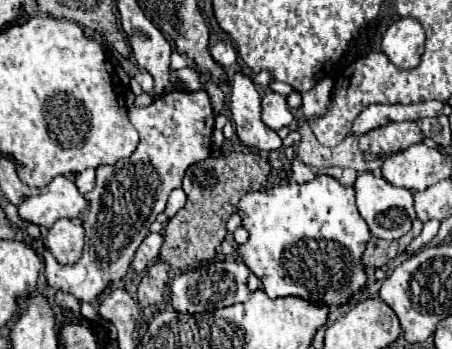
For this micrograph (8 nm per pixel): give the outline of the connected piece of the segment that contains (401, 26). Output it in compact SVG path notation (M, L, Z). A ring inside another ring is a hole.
M400 18L382 38L382 52L400 70L410 70L420 64L424 52L424 28L414 18Z

